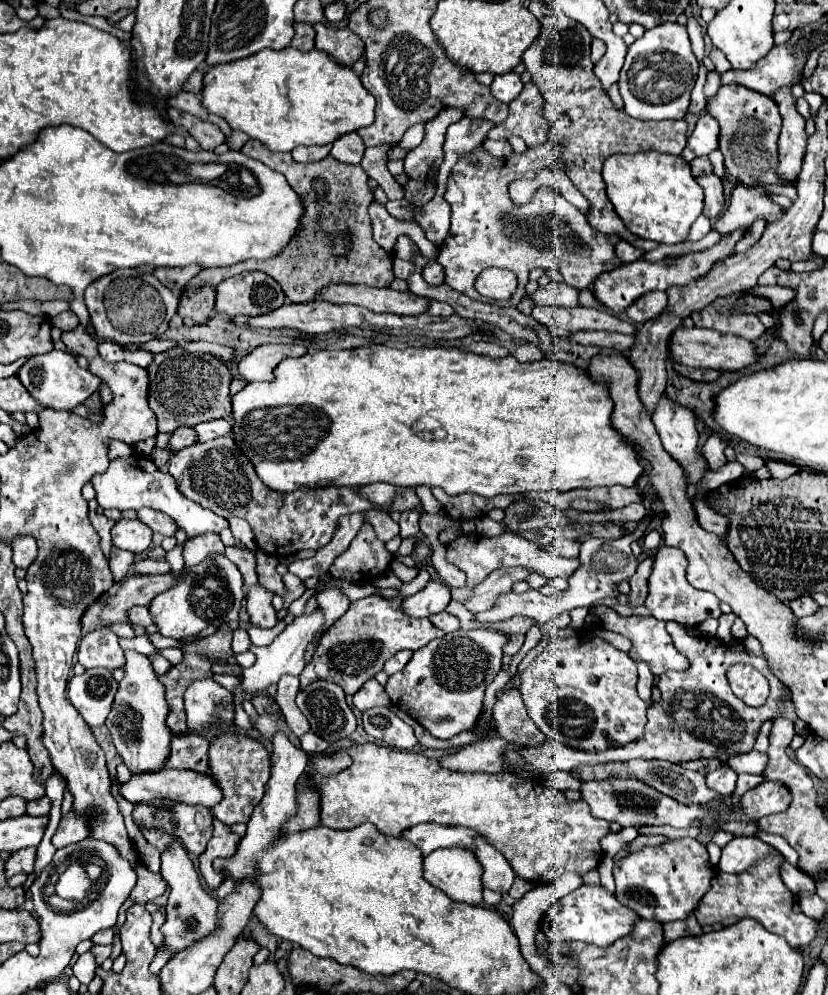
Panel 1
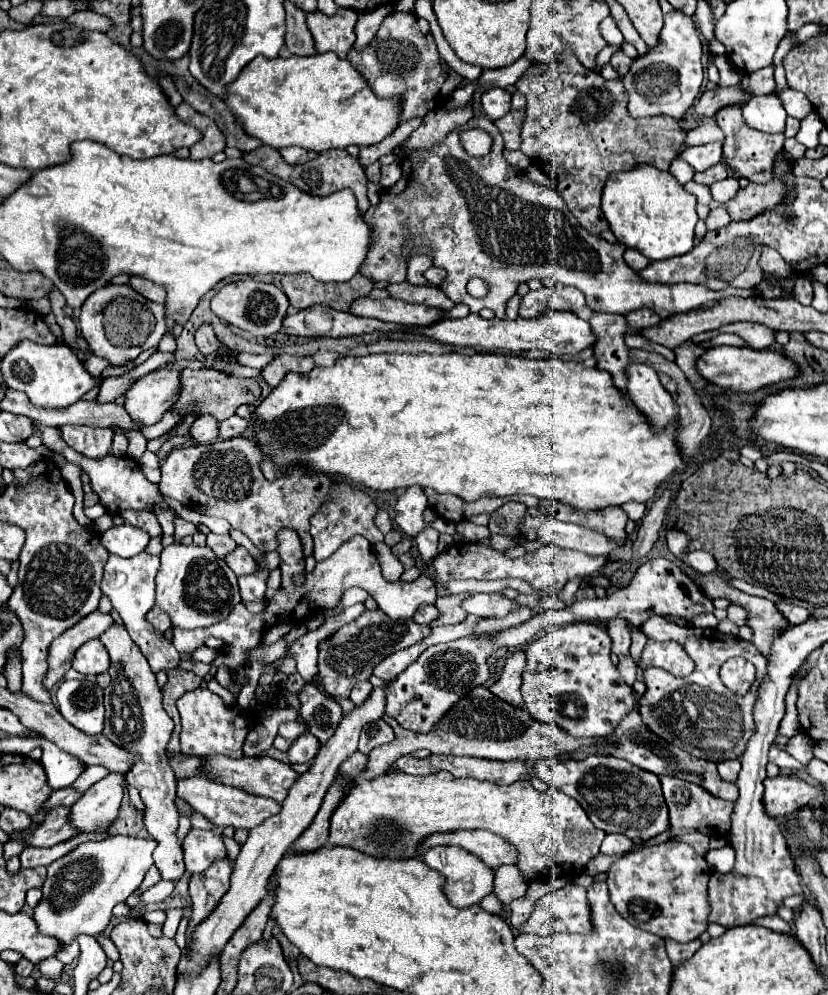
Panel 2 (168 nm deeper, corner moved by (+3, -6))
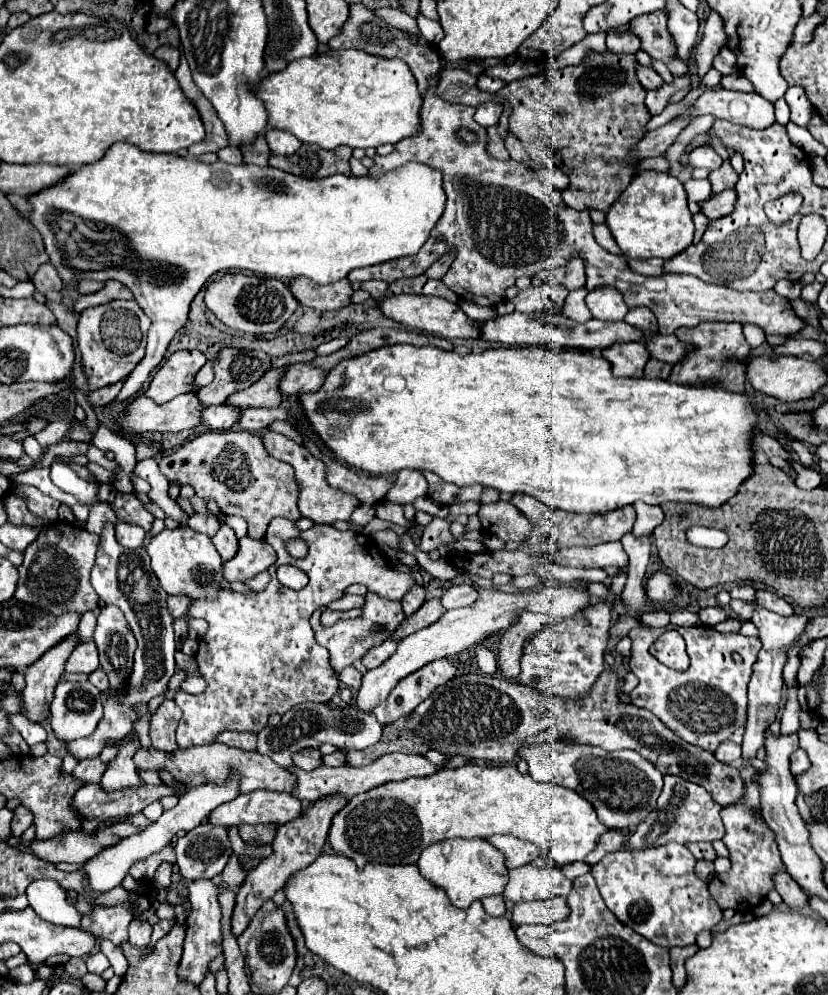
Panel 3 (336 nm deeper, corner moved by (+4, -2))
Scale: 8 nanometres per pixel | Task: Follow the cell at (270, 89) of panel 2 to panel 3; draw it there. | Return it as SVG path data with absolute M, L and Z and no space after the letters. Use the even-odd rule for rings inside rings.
M340 49L316 53L312 57L292 61L284 71L262 79L258 89L260 99L268 111L268 125L290 131L304 143L318 143L322 149L336 149L348 145L352 149L368 149L384 143L396 145L406 137L416 137L420 127L422 95L408 65L398 57L378 57L360 49Z

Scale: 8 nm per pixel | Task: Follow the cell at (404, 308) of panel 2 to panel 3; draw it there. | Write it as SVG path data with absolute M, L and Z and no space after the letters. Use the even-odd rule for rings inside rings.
M426 295L388 297L386 301L380 303L380 309L386 317L402 325L408 325L426 333L434 333L440 337L448 337L448 339L478 339L480 337L480 323L468 319L468 315L456 303L450 303L442 297L426 297Z

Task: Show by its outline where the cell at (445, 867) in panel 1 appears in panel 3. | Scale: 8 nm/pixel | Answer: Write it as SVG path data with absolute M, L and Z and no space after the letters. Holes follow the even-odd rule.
M446 839L426 847L418 863L420 875L432 885L446 891L454 907L466 909L472 901L488 895L502 895L508 883L508 869L504 865L504 855L486 843L486 839Z

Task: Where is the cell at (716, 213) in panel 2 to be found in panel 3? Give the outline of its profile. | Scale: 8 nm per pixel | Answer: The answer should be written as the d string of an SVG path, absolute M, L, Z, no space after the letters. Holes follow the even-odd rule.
M696 213L692 219L694 219L694 225L696 225L696 231L694 231L694 243L700 243L700 237L702 237L704 231L706 231L708 219L706 219L704 213Z

